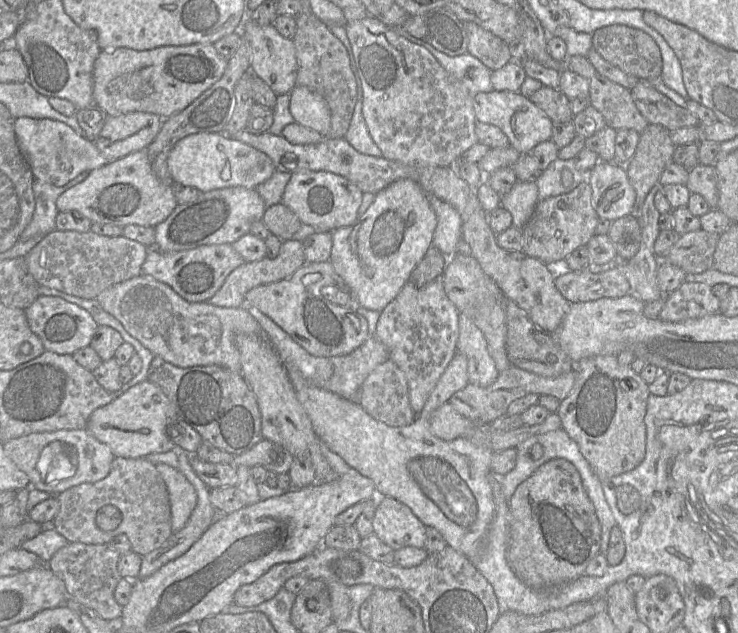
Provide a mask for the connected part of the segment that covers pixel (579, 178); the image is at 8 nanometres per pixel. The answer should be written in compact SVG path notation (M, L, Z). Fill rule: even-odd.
M574 158L569 160L555 159L535 181L538 187L538 202L551 196L571 192L582 182L589 181L589 172L578 170L575 167ZM564 170L569 170L573 175L573 181L570 186L562 184L562 172Z

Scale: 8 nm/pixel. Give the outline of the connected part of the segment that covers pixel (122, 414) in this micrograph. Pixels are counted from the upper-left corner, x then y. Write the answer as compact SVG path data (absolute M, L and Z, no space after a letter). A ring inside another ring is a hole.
M146 379L110 403L95 409L88 418L86 429L97 440L108 445L115 457L139 458L177 449L166 434L167 425L176 420L174 405L159 386Z

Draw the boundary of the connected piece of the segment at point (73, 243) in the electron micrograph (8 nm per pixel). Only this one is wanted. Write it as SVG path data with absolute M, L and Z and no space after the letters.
M54 230L45 235L24 257L28 271L40 286L85 299L95 299L106 288L142 274L148 249L121 236L104 236L92 231Z

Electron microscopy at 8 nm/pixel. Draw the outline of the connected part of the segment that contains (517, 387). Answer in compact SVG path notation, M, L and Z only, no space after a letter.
M510 365L506 370L499 373L497 379L491 385L480 387L468 383L463 389L455 392L448 402L458 413L476 425L489 425L506 416L507 409L513 401L528 394L551 395L562 401L572 391L574 382L574 370L555 378L548 378Z

